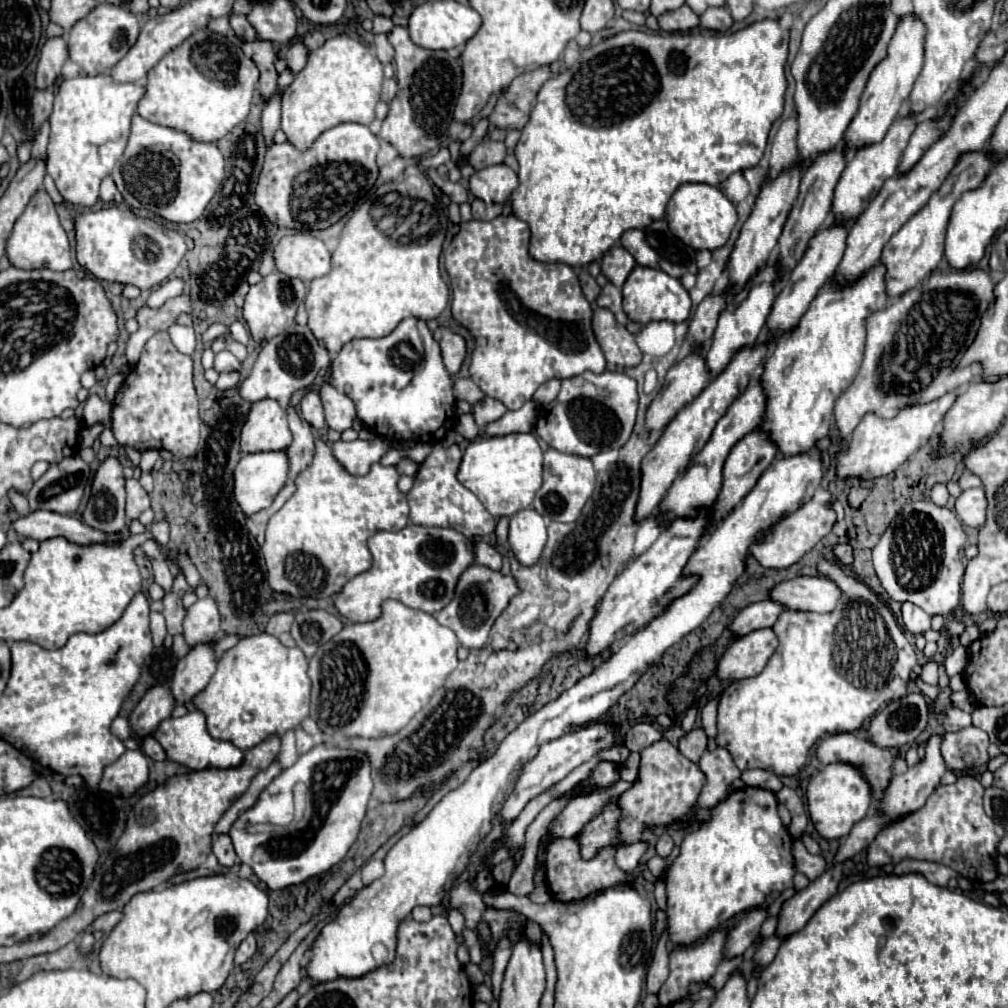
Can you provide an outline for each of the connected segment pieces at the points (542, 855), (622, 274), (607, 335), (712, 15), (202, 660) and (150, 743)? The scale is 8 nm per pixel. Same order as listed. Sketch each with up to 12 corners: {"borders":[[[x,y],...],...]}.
{"borders":[[[632,782],[574,798],[552,820],[540,842],[536,868],[544,870],[546,848],[568,834],[578,834],[610,796]],[[620,244],[604,254],[600,266],[614,286],[622,288],[636,266]],[[608,308],[592,328],[610,366],[642,362],[634,336]],[[724,6],[708,8],[700,26],[726,32],[732,16]],[[216,644],[194,646],[178,660],[172,694],[190,702],[216,670]],[[146,736],[142,750],[152,760],[166,760],[164,748]]]}

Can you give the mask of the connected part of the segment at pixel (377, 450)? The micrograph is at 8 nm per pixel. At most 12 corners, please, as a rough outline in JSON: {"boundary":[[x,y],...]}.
{"boundary":[[374,440],[330,444],[336,460],[364,476],[388,450],[390,442]]}

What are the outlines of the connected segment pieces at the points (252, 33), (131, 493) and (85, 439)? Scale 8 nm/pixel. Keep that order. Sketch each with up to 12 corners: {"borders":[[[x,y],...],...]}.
{"borders":[[[230,14],[238,38],[256,40],[246,14]],[[126,480],[126,516],[134,520],[150,508],[138,480]],[[100,424],[82,428],[80,448],[92,446],[94,440],[100,436]]]}

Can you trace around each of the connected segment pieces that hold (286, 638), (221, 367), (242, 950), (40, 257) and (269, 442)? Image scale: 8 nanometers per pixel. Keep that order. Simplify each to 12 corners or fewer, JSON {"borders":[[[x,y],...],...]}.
{"borders":[[[292,612],[274,614],[266,632],[276,636],[286,646],[292,646],[290,626]],[[230,350],[216,354],[214,370],[238,370],[240,362]],[[250,934],[236,950],[234,964],[242,966],[256,952],[256,938]],[[38,190],[6,256],[20,270],[70,270],[52,198]],[[254,402],[240,438],[244,454],[288,448],[284,408]]]}

